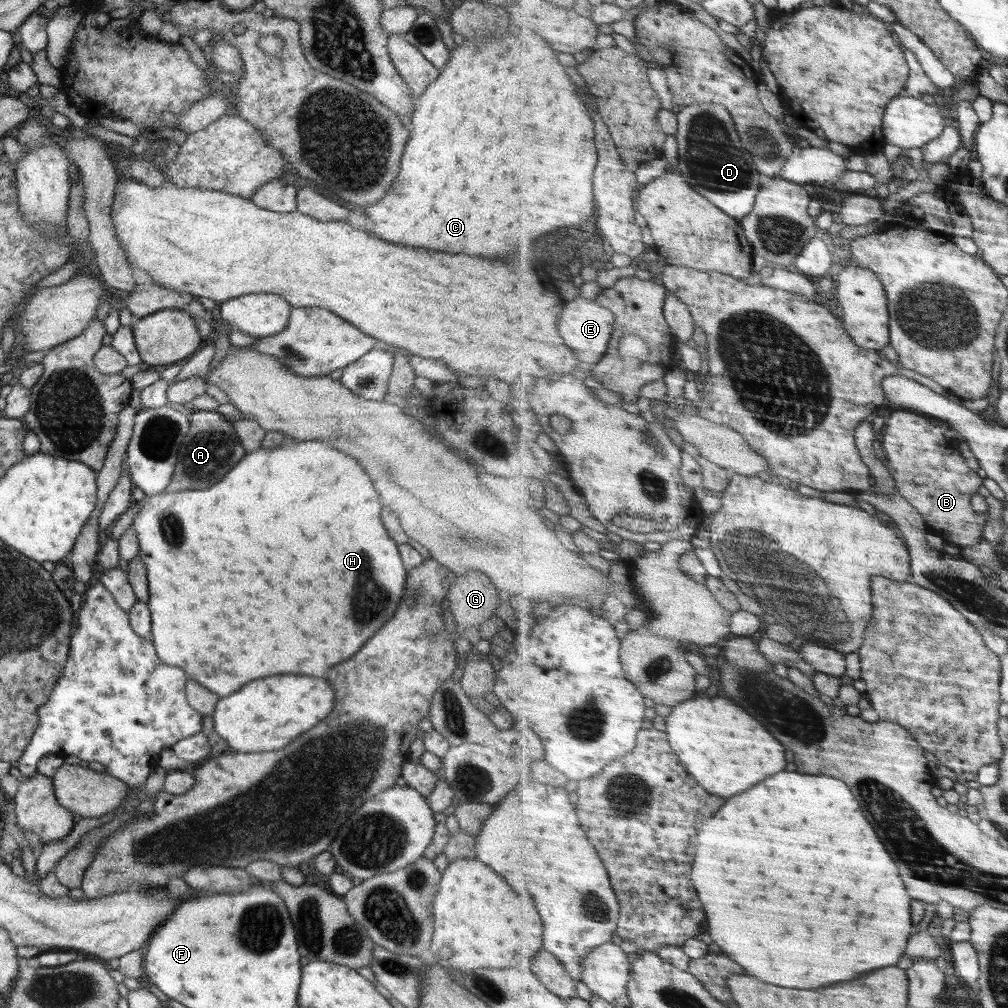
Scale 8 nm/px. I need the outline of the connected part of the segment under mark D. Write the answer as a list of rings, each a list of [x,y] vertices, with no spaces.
[[[692,104],[686,106],[679,113],[679,131],[677,137],[680,147],[680,160],[678,166],[686,176],[686,182],[691,183],[700,194],[706,196],[720,206],[724,212],[728,212],[732,218],[744,221],[748,214],[751,214],[755,209],[757,198],[760,191],[763,189],[762,182],[760,182],[759,166],[748,147],[744,146],[742,136],[736,126],[734,116],[730,114],[728,106],[724,104]]]

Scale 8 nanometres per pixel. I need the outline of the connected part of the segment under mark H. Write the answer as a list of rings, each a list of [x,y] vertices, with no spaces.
[[[297,442],[292,448],[260,448],[246,453],[218,484],[212,484],[206,490],[181,490],[173,493],[162,491],[160,494],[146,495],[139,502],[140,511],[132,520],[131,530],[139,540],[140,560],[147,570],[147,605],[151,616],[151,641],[156,654],[162,662],[184,670],[188,679],[195,680],[219,697],[240,690],[250,680],[272,674],[324,676],[328,666],[354,656],[362,644],[394,616],[406,590],[408,571],[400,558],[397,542],[392,540],[382,524],[378,512],[384,506],[368,474],[352,456],[346,456],[322,442]]]

